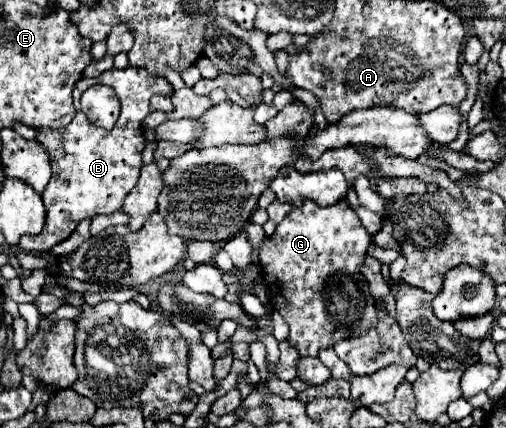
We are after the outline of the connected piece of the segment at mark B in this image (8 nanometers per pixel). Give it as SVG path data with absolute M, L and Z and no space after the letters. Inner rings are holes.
M126 67L124 71L110 69L98 75L96 79L80 79L74 87L74 107L76 115L68 127L62 129L40 129L38 143L46 147L52 161L52 181L42 193L42 201L46 207L46 225L38 235L24 235L18 243L18 249L24 253L48 253L54 245L64 241L76 225L100 213L114 213L122 207L126 195L136 185L142 167L142 149L146 145L146 137L142 133L142 119L148 115L148 101L154 93L168 95L172 85L166 79L156 79L148 75L144 69ZM92 85L110 85L116 89L120 99L120 117L114 129L102 129L88 121L84 111L80 109L80 95Z

